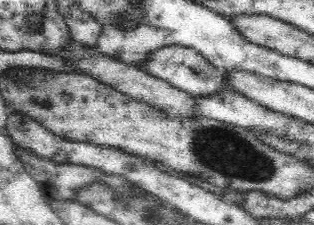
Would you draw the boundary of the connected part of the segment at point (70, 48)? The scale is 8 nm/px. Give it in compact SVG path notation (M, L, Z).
M71 39L69 45L65 46L66 47L62 48L59 52L48 52L47 54L41 52L41 54L66 61L69 66L73 66L75 72L91 76L137 101L143 101L160 111L164 111L164 113L170 115L170 117L182 119L197 116L194 115L195 102L193 102L193 98L191 98L190 94L176 87L171 87L170 83L162 79L149 75L146 71L139 69L137 65L127 66L127 64L115 60L115 58L109 58L109 56L101 54L96 45L85 45L84 43L79 43Z

